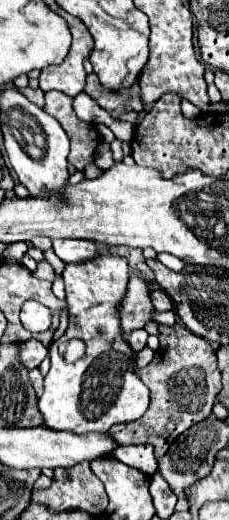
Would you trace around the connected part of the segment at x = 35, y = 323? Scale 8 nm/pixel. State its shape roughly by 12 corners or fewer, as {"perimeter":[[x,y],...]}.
{"perimeter":[[37,301],[21,309],[21,323],[33,333],[47,331],[51,311]]}

